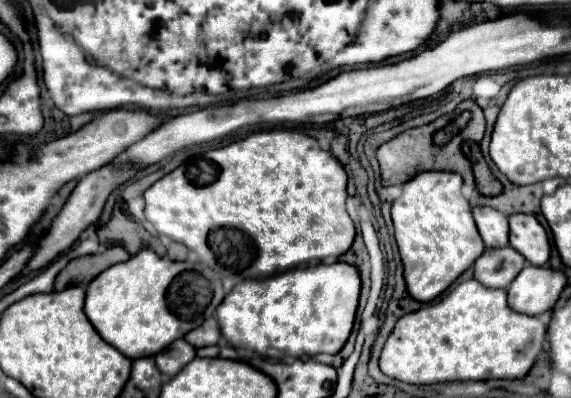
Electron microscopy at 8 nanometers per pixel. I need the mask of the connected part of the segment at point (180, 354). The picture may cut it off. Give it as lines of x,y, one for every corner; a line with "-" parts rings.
180,338
180,340
174,340
174,344
170,344
170,348
158,352
158,356
154,360
158,364
158,370
172,378
194,358
196,358
196,350
186,340

